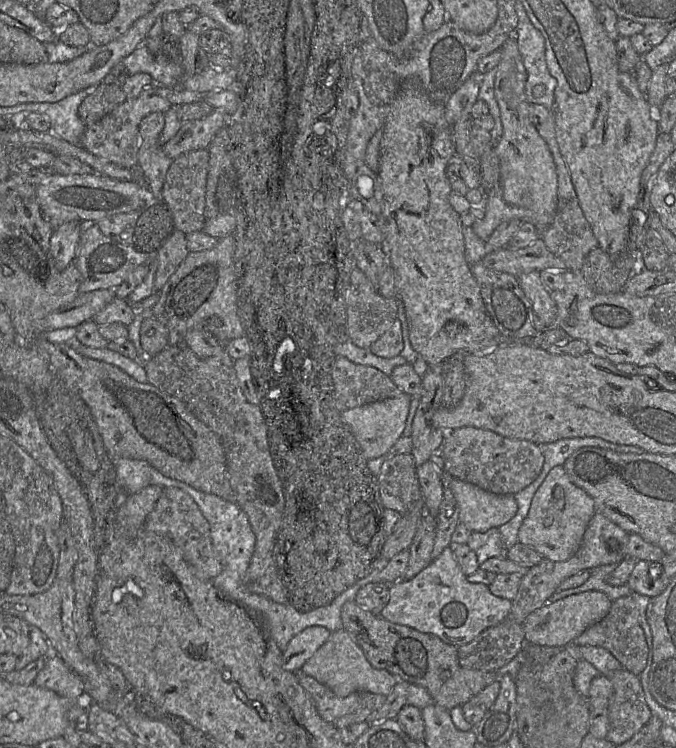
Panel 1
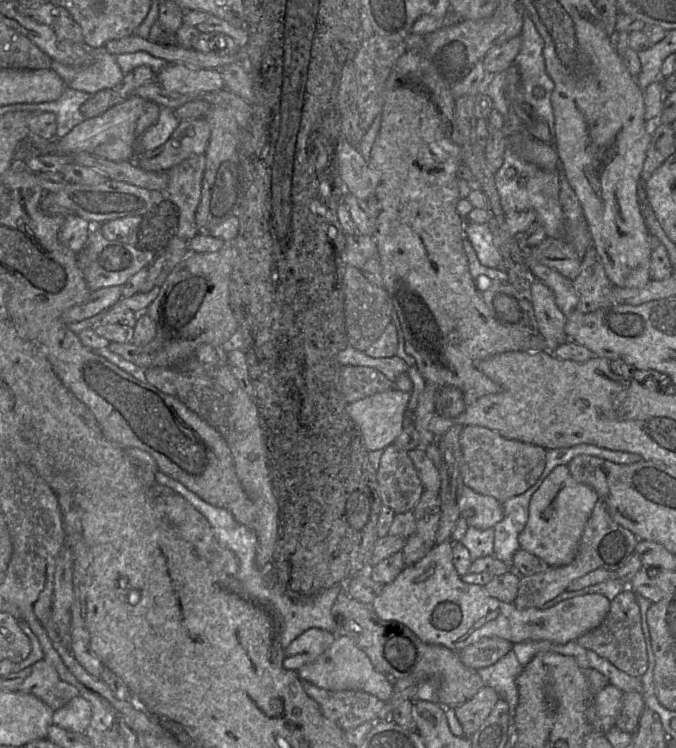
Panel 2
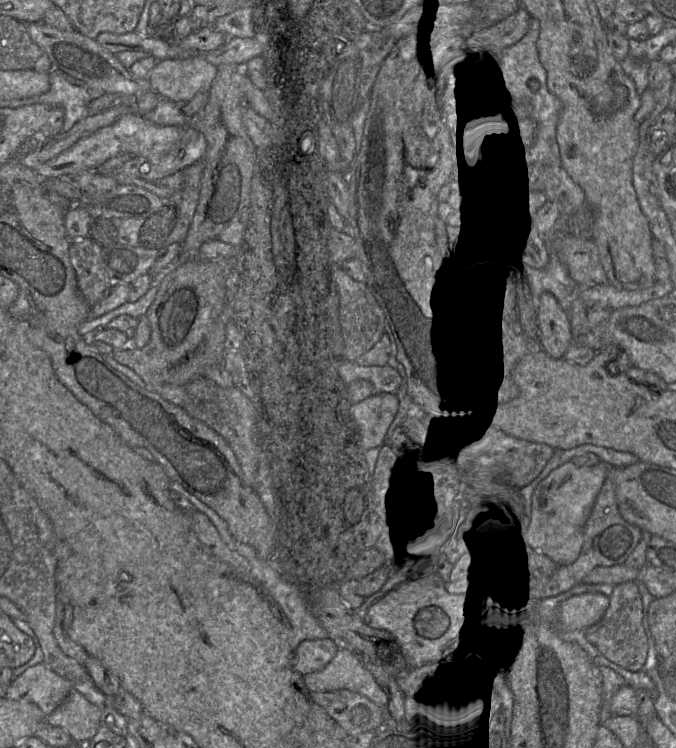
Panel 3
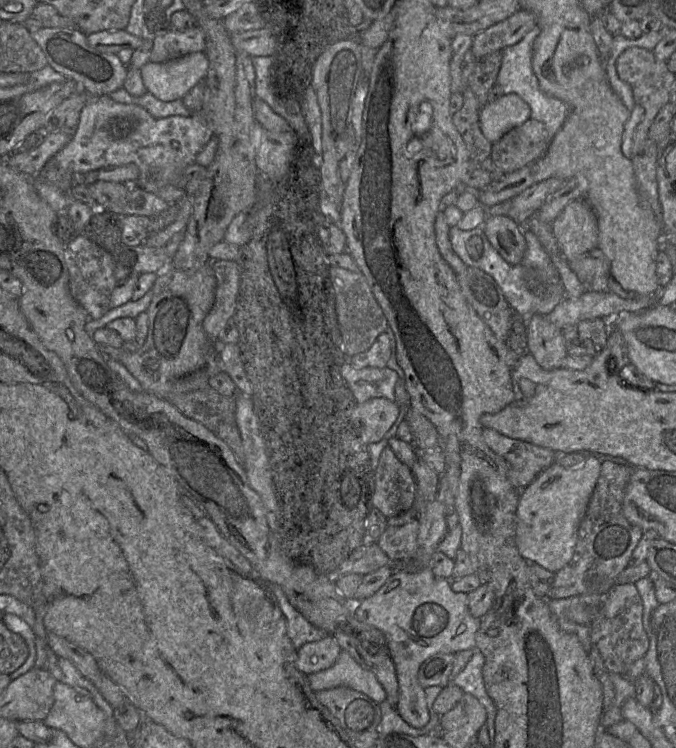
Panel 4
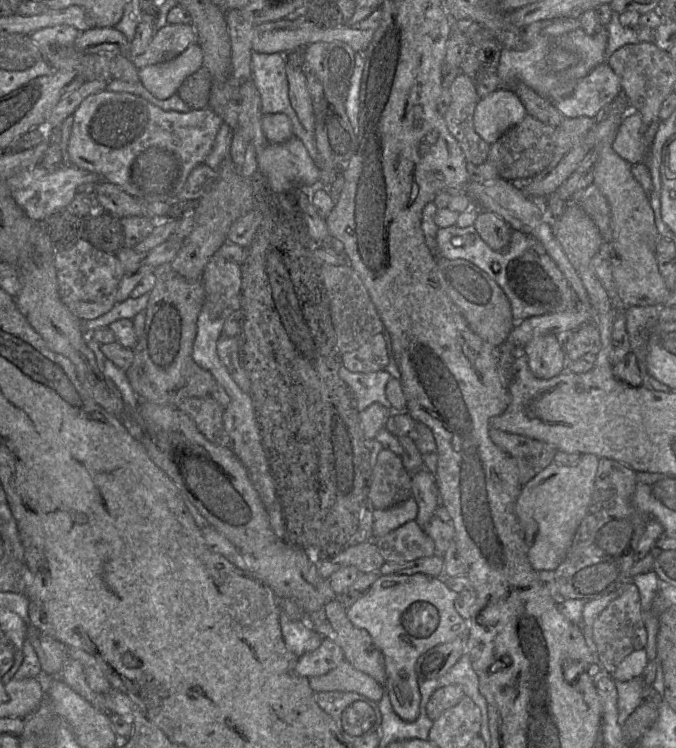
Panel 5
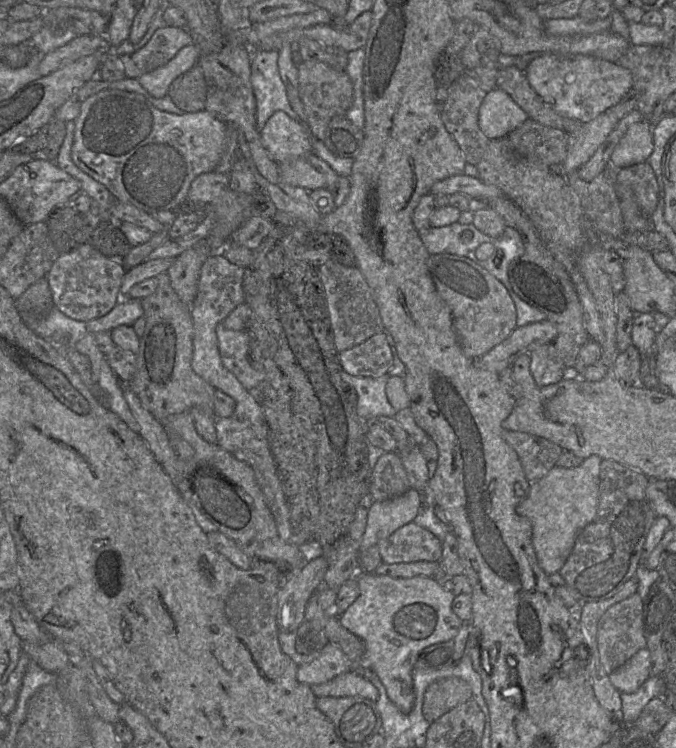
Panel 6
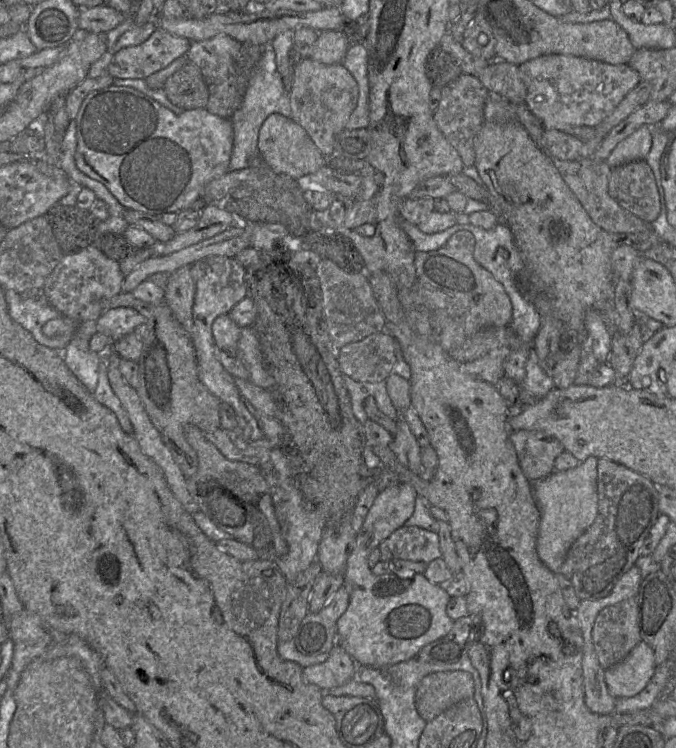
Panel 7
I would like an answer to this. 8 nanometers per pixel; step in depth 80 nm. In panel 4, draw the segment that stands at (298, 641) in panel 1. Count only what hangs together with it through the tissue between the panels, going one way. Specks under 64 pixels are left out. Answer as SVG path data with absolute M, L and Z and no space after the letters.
M326 634L322 639L305 643L297 649L296 667L305 675L327 669L335 663L341 650L335 638Z

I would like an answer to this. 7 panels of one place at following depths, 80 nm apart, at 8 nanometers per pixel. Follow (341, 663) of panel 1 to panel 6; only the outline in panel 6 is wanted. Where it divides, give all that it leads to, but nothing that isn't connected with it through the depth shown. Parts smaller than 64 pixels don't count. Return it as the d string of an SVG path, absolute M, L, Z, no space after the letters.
M351 669L331 680L310 685L316 697L320 696L353 696L362 697L376 702L379 692L373 683L361 673Z

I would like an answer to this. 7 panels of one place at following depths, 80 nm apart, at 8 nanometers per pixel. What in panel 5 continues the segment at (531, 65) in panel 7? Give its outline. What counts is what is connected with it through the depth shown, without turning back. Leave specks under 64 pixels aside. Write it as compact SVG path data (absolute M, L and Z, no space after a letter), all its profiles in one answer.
M605 61L580 79L570 95L554 100L553 105L565 118L595 117L621 93L621 80Z

